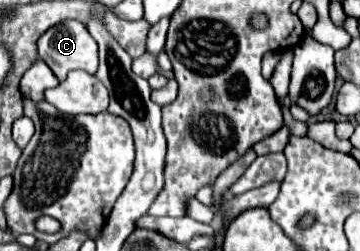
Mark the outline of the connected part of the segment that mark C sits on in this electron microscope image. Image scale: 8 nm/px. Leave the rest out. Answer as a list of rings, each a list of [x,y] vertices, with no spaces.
[[[65,20],[49,28],[39,38],[37,48],[41,60],[59,80],[65,80],[67,74],[75,68],[89,74],[97,72],[97,42],[77,20]]]

